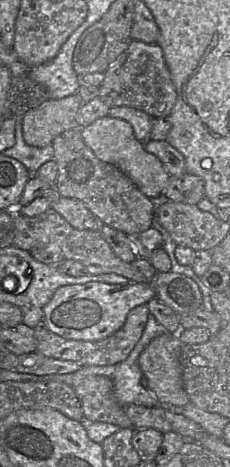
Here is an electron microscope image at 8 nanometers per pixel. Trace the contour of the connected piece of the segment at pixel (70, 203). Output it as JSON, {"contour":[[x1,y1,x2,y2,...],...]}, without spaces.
{"contour":[[60,196,57,201,52,203,51,208,71,226,79,230,101,231,105,225,79,199]]}

